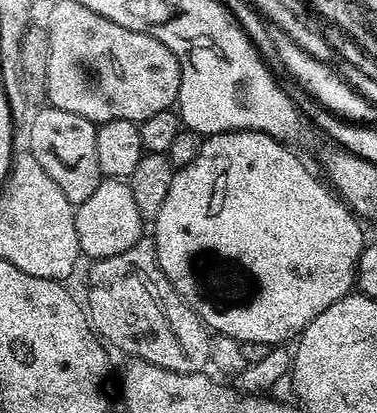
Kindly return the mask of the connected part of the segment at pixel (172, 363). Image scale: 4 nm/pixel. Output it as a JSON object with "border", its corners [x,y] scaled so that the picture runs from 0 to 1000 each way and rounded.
{"border":[[[403,586],[361,588],[355,598],[305,622],[255,630],[244,644],[236,656],[231,760],[247,799],[292,843],[313,840],[355,872],[374,872],[464,903],[517,908],[546,896],[554,879],[557,804],[531,768],[475,722],[469,702],[448,688],[443,671],[422,651],[416,610],[408,608]]]}

